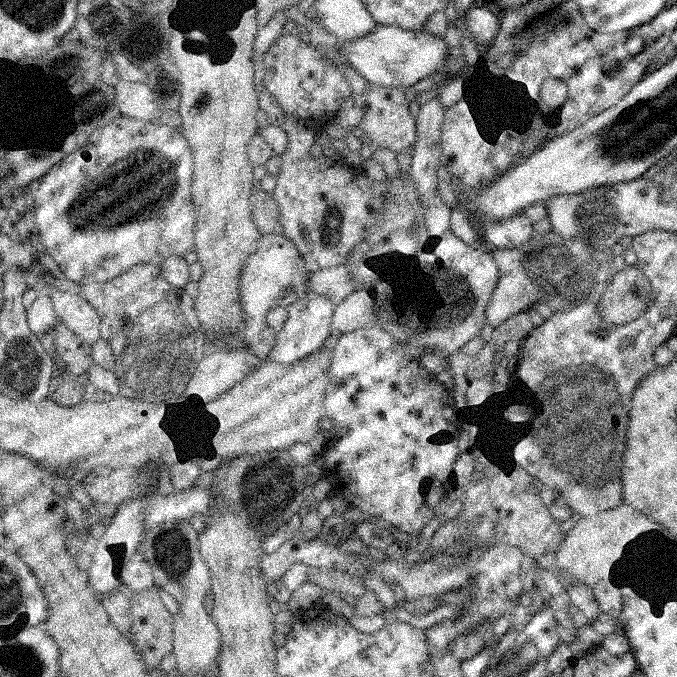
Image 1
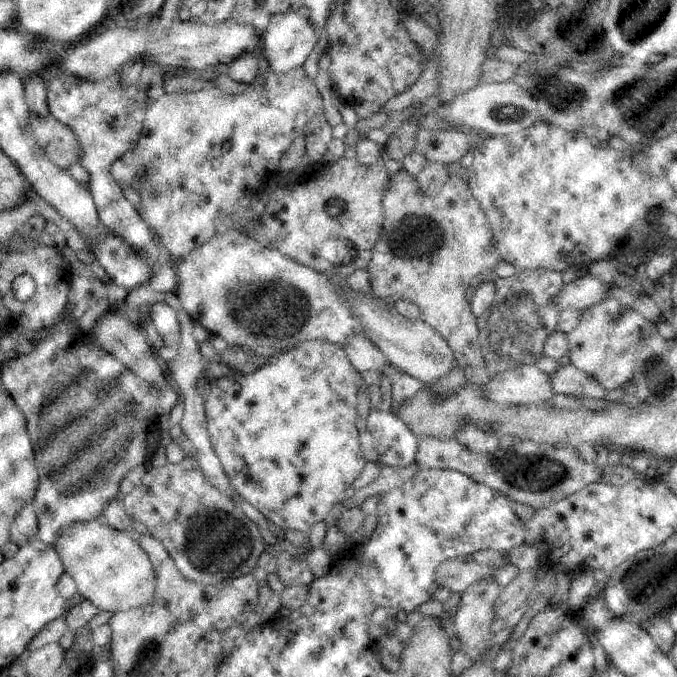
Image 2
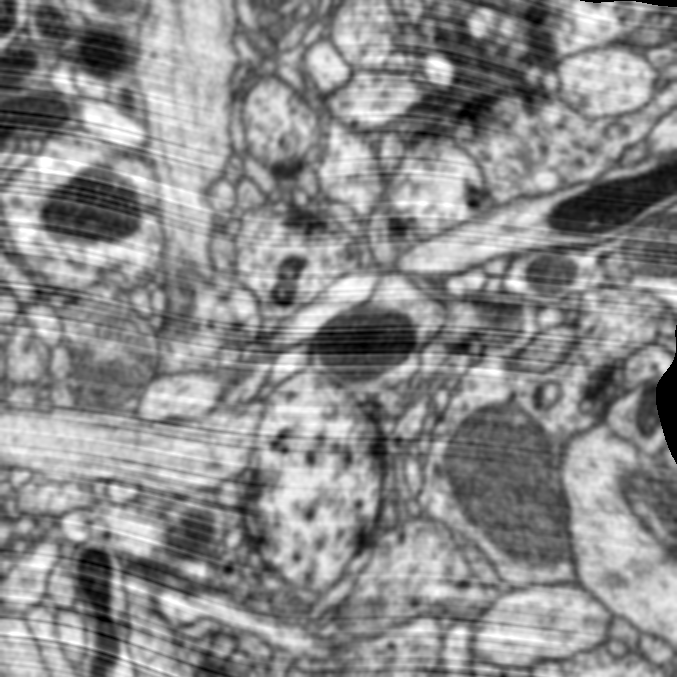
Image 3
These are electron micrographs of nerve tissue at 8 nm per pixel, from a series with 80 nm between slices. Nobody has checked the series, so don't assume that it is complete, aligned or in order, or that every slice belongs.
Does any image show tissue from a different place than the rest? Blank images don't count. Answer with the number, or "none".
none

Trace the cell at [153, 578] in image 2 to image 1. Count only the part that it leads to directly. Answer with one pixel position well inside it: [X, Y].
[614, 545]

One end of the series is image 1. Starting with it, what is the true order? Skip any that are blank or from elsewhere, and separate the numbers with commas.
1, 3, 2

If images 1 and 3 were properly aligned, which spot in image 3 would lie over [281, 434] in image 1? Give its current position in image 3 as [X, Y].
[216, 472]

